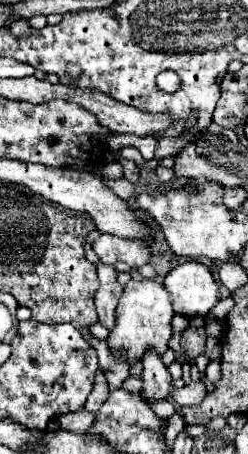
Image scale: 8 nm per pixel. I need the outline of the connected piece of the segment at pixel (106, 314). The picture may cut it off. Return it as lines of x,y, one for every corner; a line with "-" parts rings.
107,283
107,285
101,285
97,295
95,295
99,323
103,323
109,331
115,327
115,307
117,307
117,301
121,297
121,291
123,291
123,285

